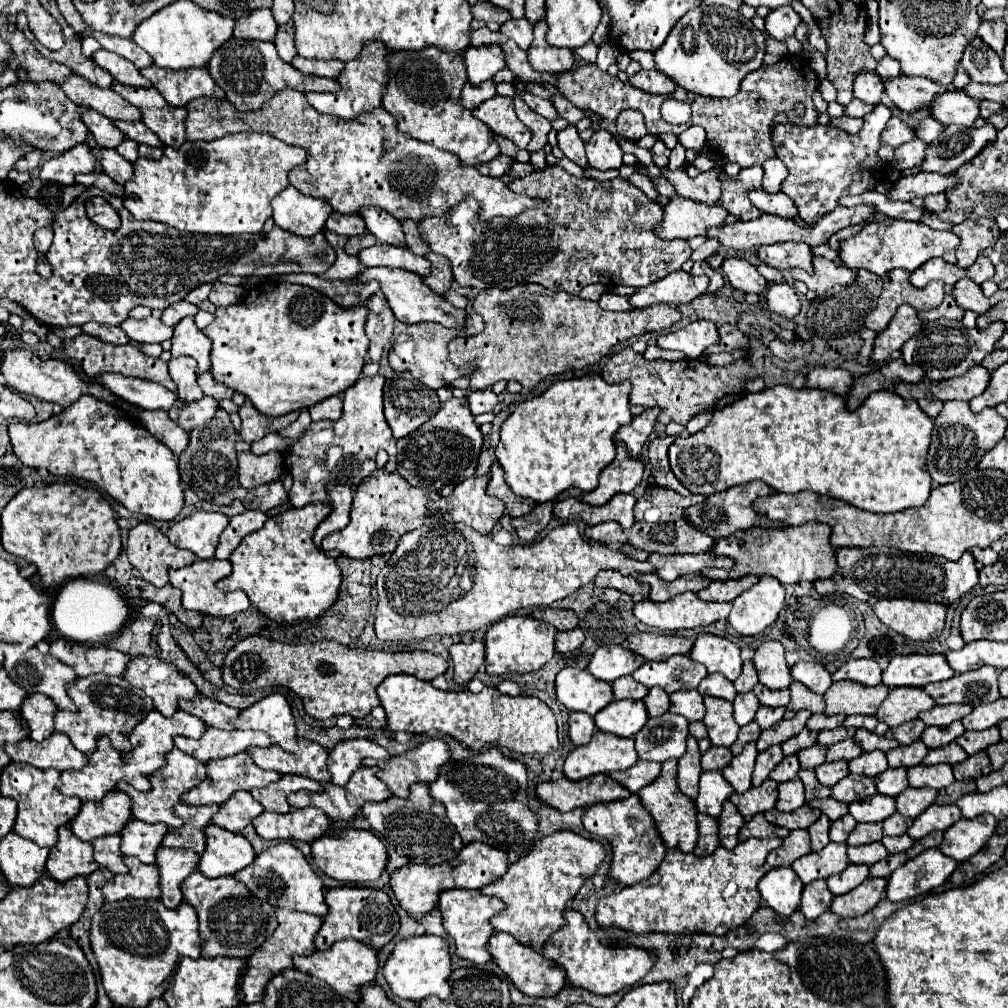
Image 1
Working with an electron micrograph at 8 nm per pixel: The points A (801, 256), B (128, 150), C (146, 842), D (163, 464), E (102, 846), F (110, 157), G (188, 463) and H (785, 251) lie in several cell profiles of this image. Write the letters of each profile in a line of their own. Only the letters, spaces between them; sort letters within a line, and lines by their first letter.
A H
B
C
D
E
F
G

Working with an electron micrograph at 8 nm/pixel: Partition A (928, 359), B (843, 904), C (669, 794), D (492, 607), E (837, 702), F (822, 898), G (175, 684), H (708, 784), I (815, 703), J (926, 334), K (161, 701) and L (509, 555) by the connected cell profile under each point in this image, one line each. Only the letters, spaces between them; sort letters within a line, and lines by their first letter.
A J
B
C
D L
E
F
G K
H
I

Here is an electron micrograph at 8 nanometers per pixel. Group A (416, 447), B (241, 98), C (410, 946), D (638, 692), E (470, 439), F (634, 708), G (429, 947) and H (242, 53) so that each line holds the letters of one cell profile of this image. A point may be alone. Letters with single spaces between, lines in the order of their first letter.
A E
B H
C G
D
F

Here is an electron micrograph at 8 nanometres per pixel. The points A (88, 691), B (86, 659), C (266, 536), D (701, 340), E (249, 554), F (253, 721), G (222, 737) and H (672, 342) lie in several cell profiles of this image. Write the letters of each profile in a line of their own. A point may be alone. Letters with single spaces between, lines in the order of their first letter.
A
B
C E
D H
F
G

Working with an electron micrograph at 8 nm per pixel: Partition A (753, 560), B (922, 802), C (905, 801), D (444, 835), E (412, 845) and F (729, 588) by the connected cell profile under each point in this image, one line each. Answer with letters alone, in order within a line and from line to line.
A
B C
D E
F

